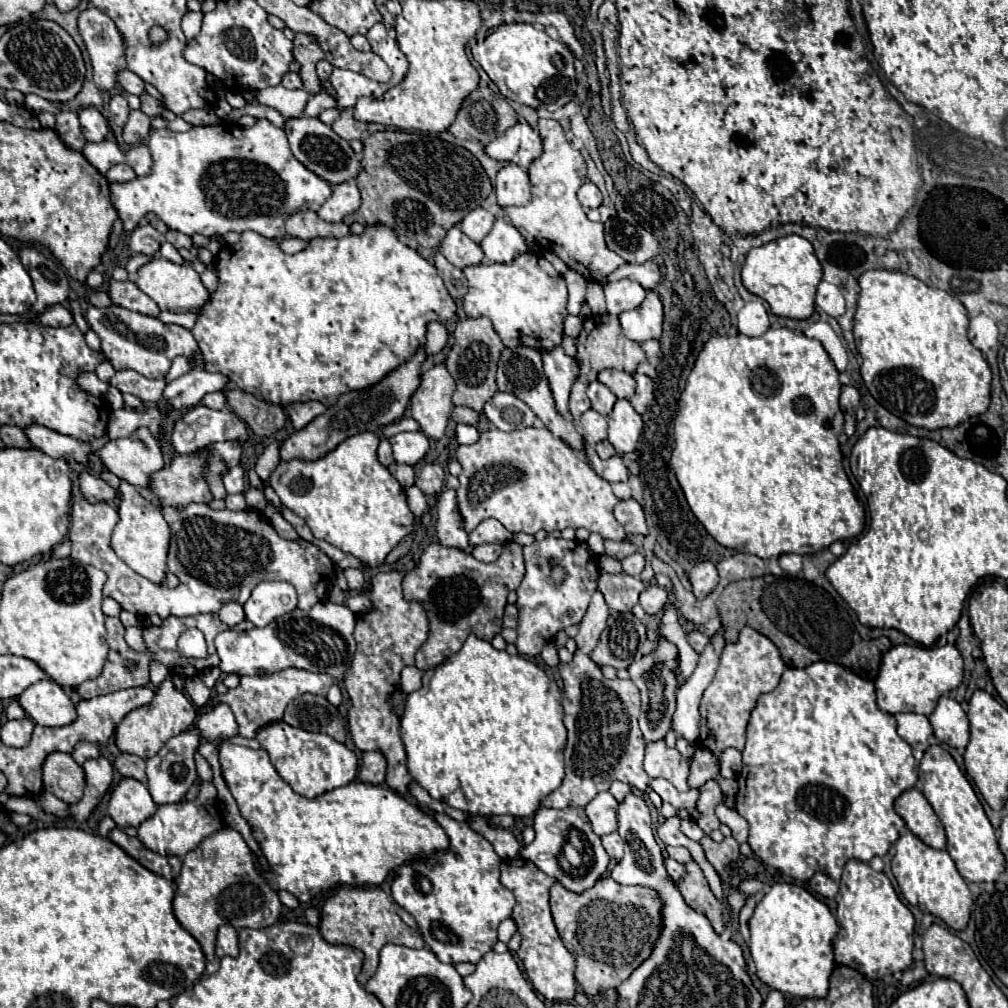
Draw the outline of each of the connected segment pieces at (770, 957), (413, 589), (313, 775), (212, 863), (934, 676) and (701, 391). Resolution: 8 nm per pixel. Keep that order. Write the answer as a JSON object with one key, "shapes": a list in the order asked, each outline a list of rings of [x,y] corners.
{"shapes":[[[[775,883],[761,903],[757,903],[749,931],[749,951],[757,967],[757,977],[765,985],[793,997],[823,999],[827,995],[829,977],[835,969],[833,937],[839,925],[825,903],[799,885]]],[[[515,541],[505,543],[503,553],[495,563],[481,563],[471,553],[449,549],[439,543],[427,545],[419,565],[407,573],[403,581],[405,597],[421,601],[431,619],[431,635],[429,641],[417,651],[415,667],[427,671],[441,665],[461,649],[469,633],[475,633],[483,641],[491,641],[497,633],[501,633],[501,617],[507,605],[507,593],[519,587],[523,575],[523,549]]],[[[275,721],[257,731],[257,741],[269,753],[275,769],[291,789],[307,799],[315,799],[327,791],[349,785],[357,775],[355,753],[325,733],[309,733],[287,725],[285,721]]],[[[225,827],[209,835],[197,849],[183,857],[173,911],[183,929],[187,929],[201,943],[207,961],[213,961],[215,957],[213,947],[219,925],[229,923],[233,927],[263,929],[279,919],[281,907],[277,891],[261,875],[255,865],[253,851],[235,829]]],[[[897,645],[881,657],[879,675],[875,679],[877,705],[885,713],[921,713],[931,715],[937,699],[943,693],[959,687],[963,681],[963,659],[953,645],[945,647],[919,647]]],[[[779,327],[769,329],[761,337],[711,337],[705,343],[705,349],[699,353],[689,377],[687,385],[679,397],[679,413],[673,423],[675,431],[675,449],[672,451],[669,466],[677,475],[677,481],[687,495],[687,503],[695,517],[705,525],[707,533],[723,547],[739,551],[739,553],[751,553],[759,559],[771,559],[785,553],[797,553],[797,555],[811,555],[815,551],[827,549],[835,541],[847,541],[861,534],[865,529],[865,504],[858,498],[856,490],[845,469],[843,469],[843,455],[841,455],[839,433],[843,431],[843,413],[839,409],[839,395],[841,395],[841,383],[839,383],[839,371],[835,369],[833,361],[829,359],[827,351],[817,339],[809,339],[803,333]]]]}

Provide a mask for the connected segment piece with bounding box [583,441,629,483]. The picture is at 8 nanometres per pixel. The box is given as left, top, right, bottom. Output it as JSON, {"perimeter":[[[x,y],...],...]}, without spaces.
{"perimeter":[[[583,441],[583,453],[587,457],[587,463],[593,467],[593,471],[601,479],[605,479],[609,483],[613,483],[613,481],[627,481],[629,471],[623,465],[623,459],[619,455],[613,455],[613,457],[609,457],[609,459],[603,461],[603,459],[599,459],[599,455],[585,441]]]}

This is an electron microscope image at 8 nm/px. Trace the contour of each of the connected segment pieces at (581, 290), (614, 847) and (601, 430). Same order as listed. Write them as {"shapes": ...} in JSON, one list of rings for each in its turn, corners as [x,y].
{"shapes":[[[[569,269],[565,275],[563,275],[567,285],[567,291],[569,291],[569,303],[567,303],[567,309],[571,315],[579,315],[583,303],[585,303],[585,293],[587,293],[587,280],[575,273],[573,269]]],[[[617,833],[603,835],[601,841],[603,841],[603,847],[609,853],[609,857],[615,857],[615,859],[623,857],[623,841],[621,841],[621,837]]],[[[589,409],[581,415],[579,421],[581,427],[581,435],[589,445],[597,445],[599,441],[607,439],[607,419],[603,415],[599,415],[597,411]]]]}

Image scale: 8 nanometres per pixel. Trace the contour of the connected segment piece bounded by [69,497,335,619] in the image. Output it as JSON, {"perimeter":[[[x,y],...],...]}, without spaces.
{"perimeter":[[[85,497],[75,499],[71,507],[71,527],[69,527],[69,539],[71,539],[71,557],[85,561],[97,569],[103,569],[107,573],[107,583],[103,587],[105,597],[113,597],[125,611],[137,613],[141,617],[157,613],[161,619],[173,615],[173,617],[189,617],[199,613],[219,613],[225,601],[237,601],[245,603],[249,599],[251,589],[259,581],[275,579],[275,581],[289,581],[295,585],[299,595],[299,609],[309,611],[317,601],[323,601],[327,597],[327,587],[335,575],[333,561],[313,543],[303,539],[283,539],[277,535],[277,531],[269,525],[269,521],[253,511],[213,511],[209,505],[193,503],[179,511],[179,519],[171,525],[171,545],[169,545],[169,571],[179,577],[179,585],[175,589],[169,589],[165,585],[157,585],[139,573],[135,573],[131,567],[127,567],[113,551],[111,547],[111,533],[117,523],[117,511],[107,503],[91,503]]]}

